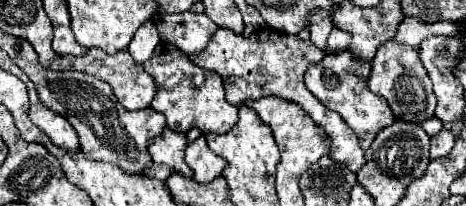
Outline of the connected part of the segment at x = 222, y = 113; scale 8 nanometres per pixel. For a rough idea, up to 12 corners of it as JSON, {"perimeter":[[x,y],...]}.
{"perimeter":[[158,43],[142,67],[170,129],[226,133],[238,107],[222,77]]}

